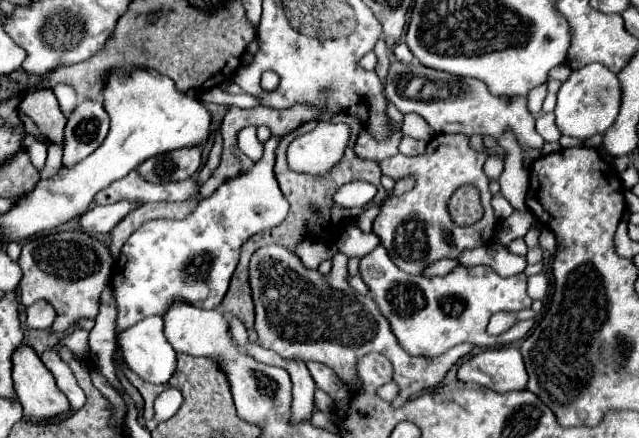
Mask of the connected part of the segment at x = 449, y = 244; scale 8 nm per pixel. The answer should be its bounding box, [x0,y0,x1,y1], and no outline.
[372,134,498,276]

